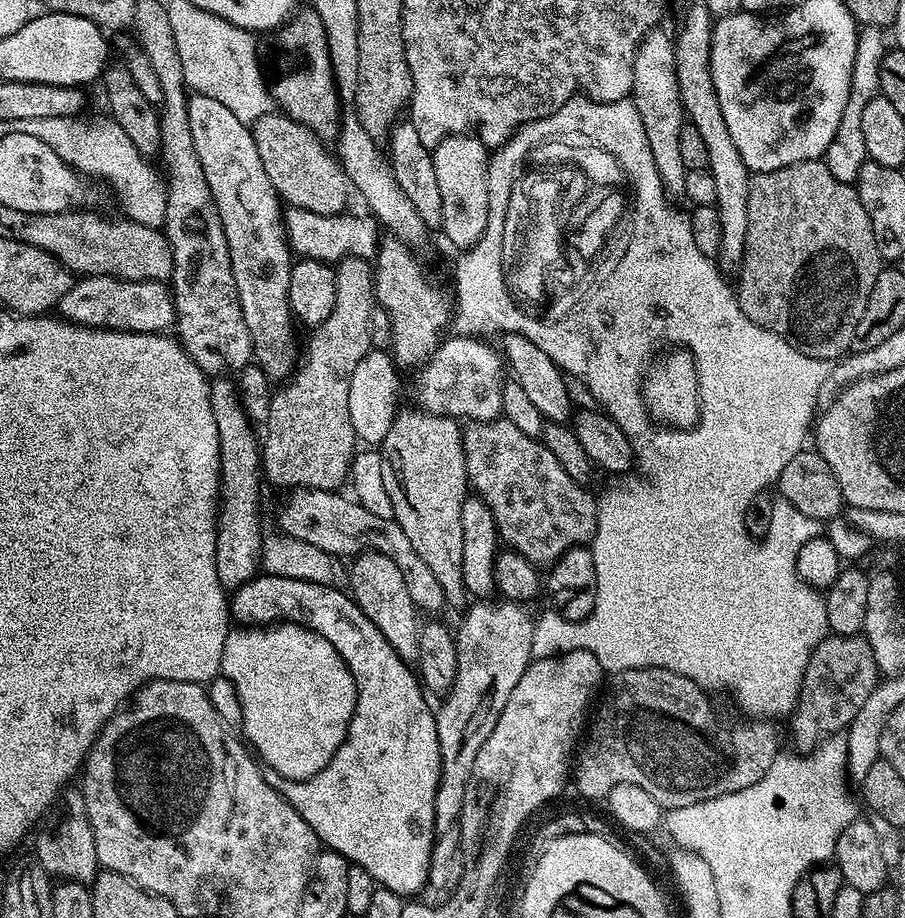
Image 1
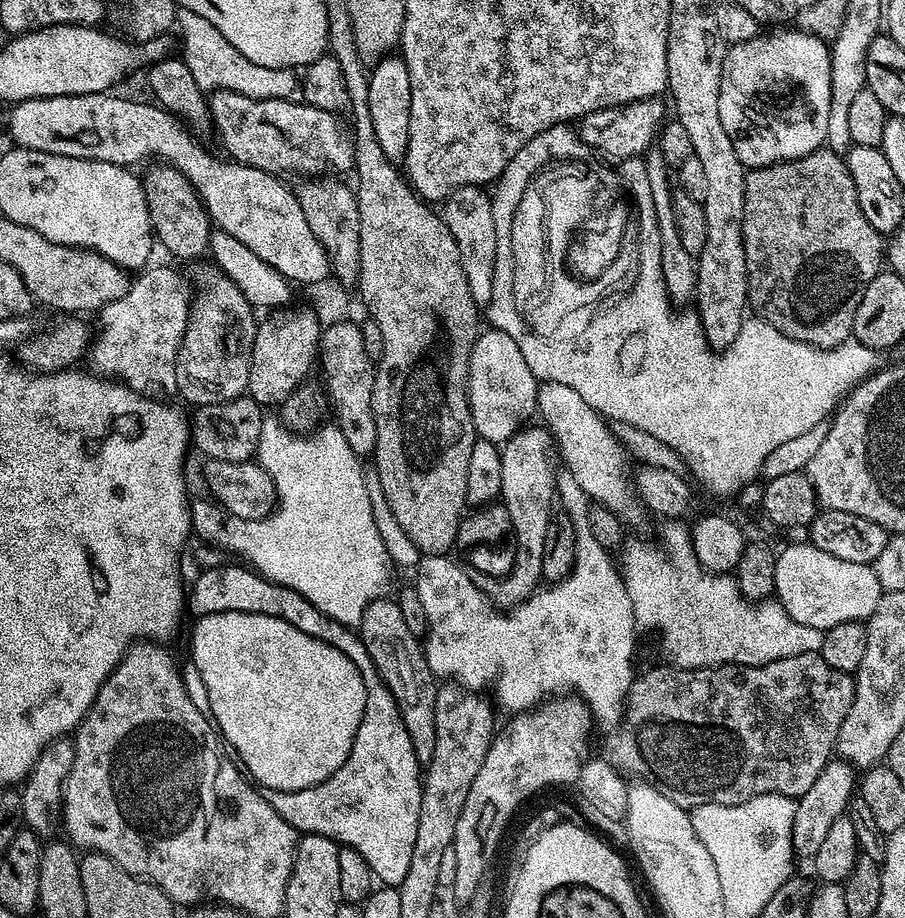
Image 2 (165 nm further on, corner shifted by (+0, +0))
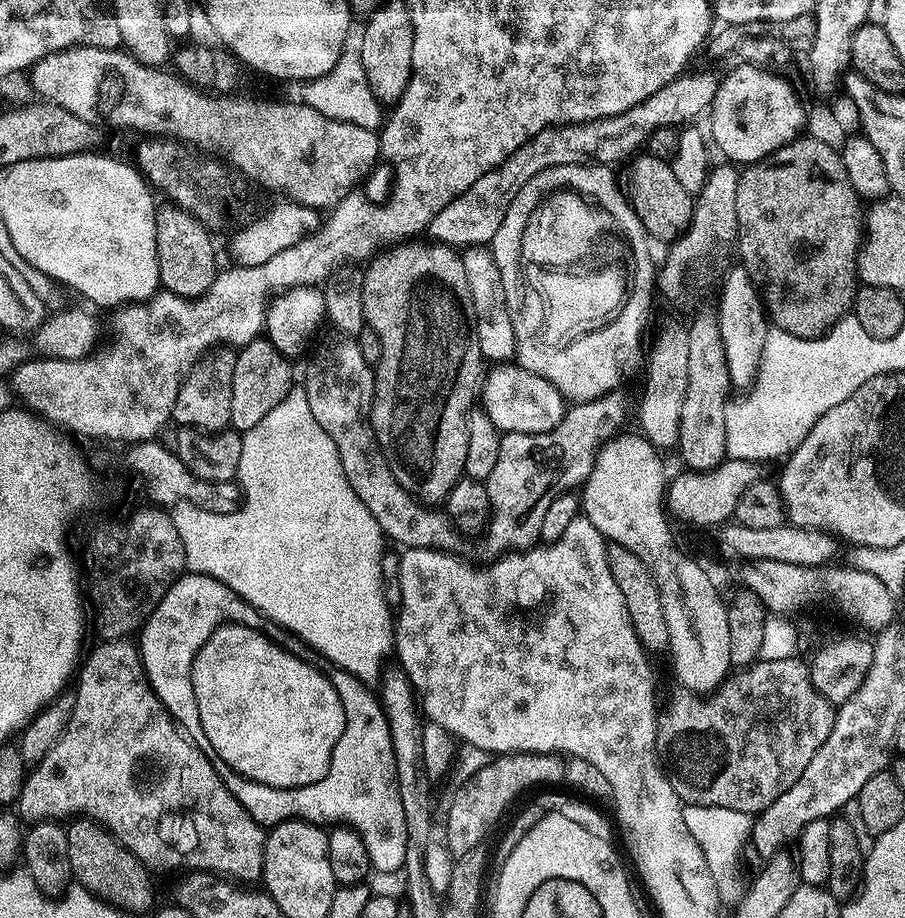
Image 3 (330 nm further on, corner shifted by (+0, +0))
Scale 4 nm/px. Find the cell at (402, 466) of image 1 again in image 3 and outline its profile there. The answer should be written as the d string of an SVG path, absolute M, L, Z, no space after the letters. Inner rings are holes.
M427 243L424 246L408 244L393 247L389 251L392 252L389 256L381 255L367 265L364 272L364 318L367 327L374 329L382 342L382 358L374 366L376 393L372 399L372 429L376 435L376 441L384 449L384 457L388 460L390 470L394 470L394 474L400 481L406 482L407 487L415 492L421 500L440 502L447 497L453 484L464 476L466 442L468 441L468 411L477 403L478 393L482 388L482 377L486 372L486 361L478 346L474 298L470 298L470 285L466 283L466 266L461 253L445 244Z

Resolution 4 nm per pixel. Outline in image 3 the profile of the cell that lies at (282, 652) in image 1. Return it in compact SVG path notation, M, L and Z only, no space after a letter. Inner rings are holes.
M223 624L220 628L216 628L214 634L211 635L210 639L207 640L205 646L196 655L194 666L192 667L192 681L194 682L194 692L195 701L198 702L198 714L200 719L202 719L203 728L203 739L208 740L209 744L212 746L211 751L218 754L220 764L228 764L231 766L238 774L242 774L246 778L250 778L254 782L262 782L266 786L274 786L275 788L301 788L307 784L313 784L318 782L318 778L322 778L326 774L326 770L330 766L330 758L332 757L332 751L334 746L338 746L338 738L342 738L344 733L344 727L346 726L346 714L342 710L342 702L338 698L338 690L334 690L334 686L328 681L327 675L322 671L319 672L312 664L307 664L307 659L295 656L293 652L288 652L284 648L281 648L279 644L276 643L275 639L271 635L265 634L259 628L251 628L245 624Z

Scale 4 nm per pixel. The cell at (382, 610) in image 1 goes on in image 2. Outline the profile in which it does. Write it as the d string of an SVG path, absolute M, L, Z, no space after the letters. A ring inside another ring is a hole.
M377 597L368 604L358 625L358 635L376 672L391 690L417 760L426 764L434 752L434 702L438 684L424 660L419 639L407 629L397 601L385 598Z

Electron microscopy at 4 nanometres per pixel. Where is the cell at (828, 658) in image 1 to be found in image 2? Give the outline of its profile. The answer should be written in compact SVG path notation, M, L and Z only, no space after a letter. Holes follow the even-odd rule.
M819 652L794 654L790 658L778 658L765 664L717 664L711 668L663 667L648 668L641 676L639 673L633 679L628 687L624 715L619 724L607 733L608 741L604 744L602 756L618 770L633 772L643 783L653 784L662 794L666 794L670 802L689 810L703 804L741 804L752 796L771 792L793 798L806 794L810 786L814 785L819 772L833 759L838 730L842 730L842 722L846 722L846 714L850 714L856 693L855 679L847 672L834 670L834 666L826 663Z

